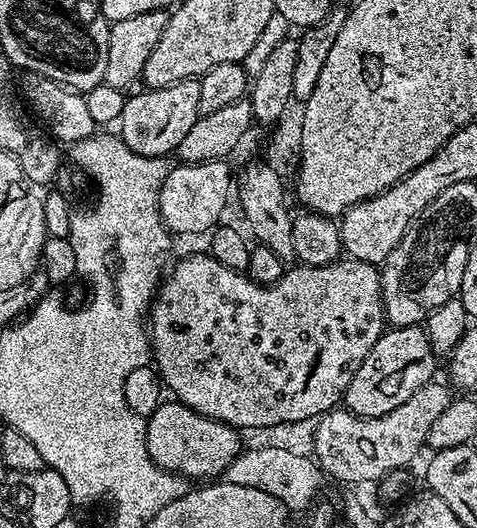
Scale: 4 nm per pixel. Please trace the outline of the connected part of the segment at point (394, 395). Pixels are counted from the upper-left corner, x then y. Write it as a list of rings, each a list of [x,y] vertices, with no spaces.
[[[421,325],[387,329],[378,337],[376,344],[372,344],[368,356],[364,356],[364,364],[356,368],[352,384],[348,384],[346,389],[345,409],[356,416],[375,418],[392,412],[392,408],[400,408],[400,404],[404,404],[404,400],[408,400],[412,392],[435,377],[434,361],[436,355],[429,336]]]

